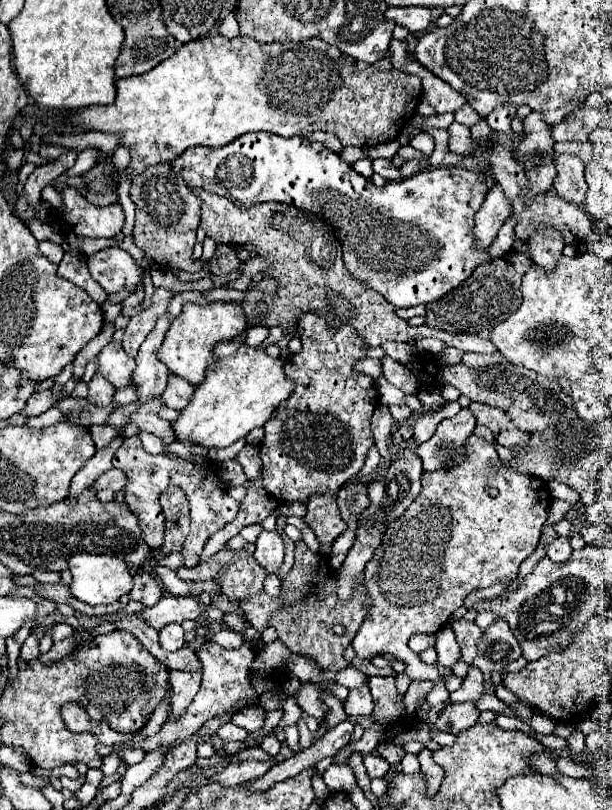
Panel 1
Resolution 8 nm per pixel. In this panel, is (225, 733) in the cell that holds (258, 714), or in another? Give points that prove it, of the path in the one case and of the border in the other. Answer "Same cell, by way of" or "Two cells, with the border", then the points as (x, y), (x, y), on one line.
Two cells, with the border (229, 722), (233, 723), (234, 725), (237, 725), (238, 727), (241, 727), (242, 729), (245, 729), (248, 732)

